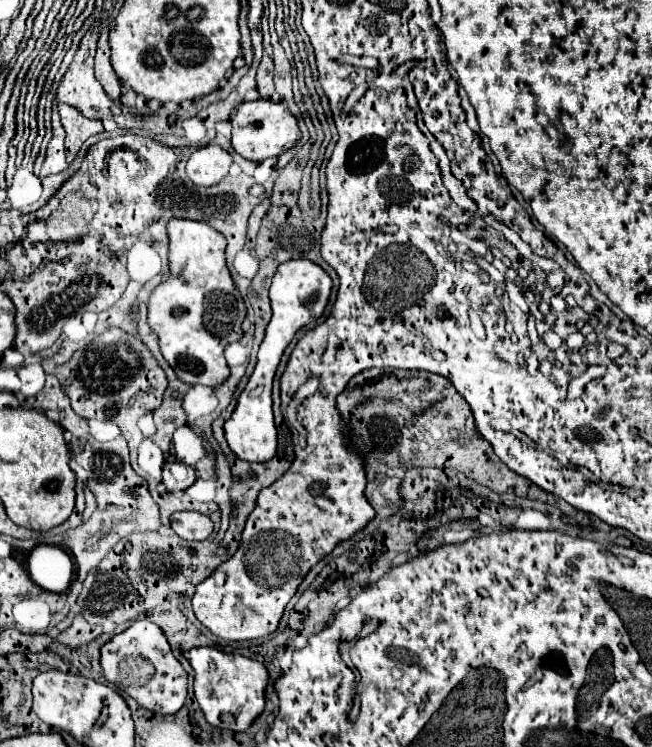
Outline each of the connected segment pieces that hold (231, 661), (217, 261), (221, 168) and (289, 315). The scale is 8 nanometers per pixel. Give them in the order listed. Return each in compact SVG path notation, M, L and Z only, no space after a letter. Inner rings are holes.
M195 647L191 649L191 667L195 669L197 703L211 725L219 729L245 731L265 709L265 689L269 683L269 675L263 663L243 655L223 653L213 647Z
M171 219L167 225L169 233L169 269L171 277L155 287L149 297L149 325L159 335L159 347L167 363L173 367L177 377L189 385L215 387L223 385L229 377L229 365L225 359L225 347L243 337L241 323L247 317L245 301L235 287L235 281L225 263L225 237L209 227L191 219Z
M207 145L191 153L187 161L187 175L191 181L195 181L195 185L211 187L229 175L231 165L231 153L227 153L219 145Z
M295 259L279 265L271 289L269 289L269 299L271 299L271 309L273 317L267 325L265 339L259 347L257 355L257 365L255 371L245 387L245 391L239 397L239 403L233 411L233 415L225 421L225 437L229 447L237 453L239 459L243 461L253 461L253 463L263 463L275 457L277 449L277 427L273 421L273 399L271 399L271 389L273 389L273 379L277 373L277 367L281 363L281 357L295 337L295 333L305 327L307 323L317 321L329 301L331 295L331 277L313 261L309 259Z

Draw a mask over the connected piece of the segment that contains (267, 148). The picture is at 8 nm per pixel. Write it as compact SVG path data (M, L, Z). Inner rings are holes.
M263 99L241 103L231 115L231 125L233 125L231 145L235 153L257 163L267 157L279 157L283 151L293 149L297 141L301 139L299 123L285 103L273 103L273 101L263 101Z

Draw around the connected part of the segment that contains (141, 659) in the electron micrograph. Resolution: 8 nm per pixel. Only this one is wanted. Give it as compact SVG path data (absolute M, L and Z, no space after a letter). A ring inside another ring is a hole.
M137 621L127 631L105 643L101 647L101 667L109 683L115 683L117 687L131 687L131 697L153 713L175 715L187 701L187 671L173 657L161 627L151 621Z

